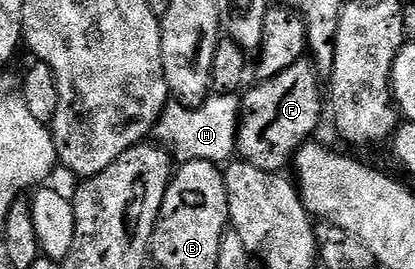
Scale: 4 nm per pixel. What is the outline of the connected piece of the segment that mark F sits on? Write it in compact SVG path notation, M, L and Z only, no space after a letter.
M304 60L293 64L293 68L287 68L273 80L259 82L255 87L252 85L241 98L238 157L265 172L278 174L286 171L286 166L288 169L292 165L304 144L312 141L314 134L311 133L318 128L323 114L325 118L325 90L323 94L319 81L319 71L310 61Z

